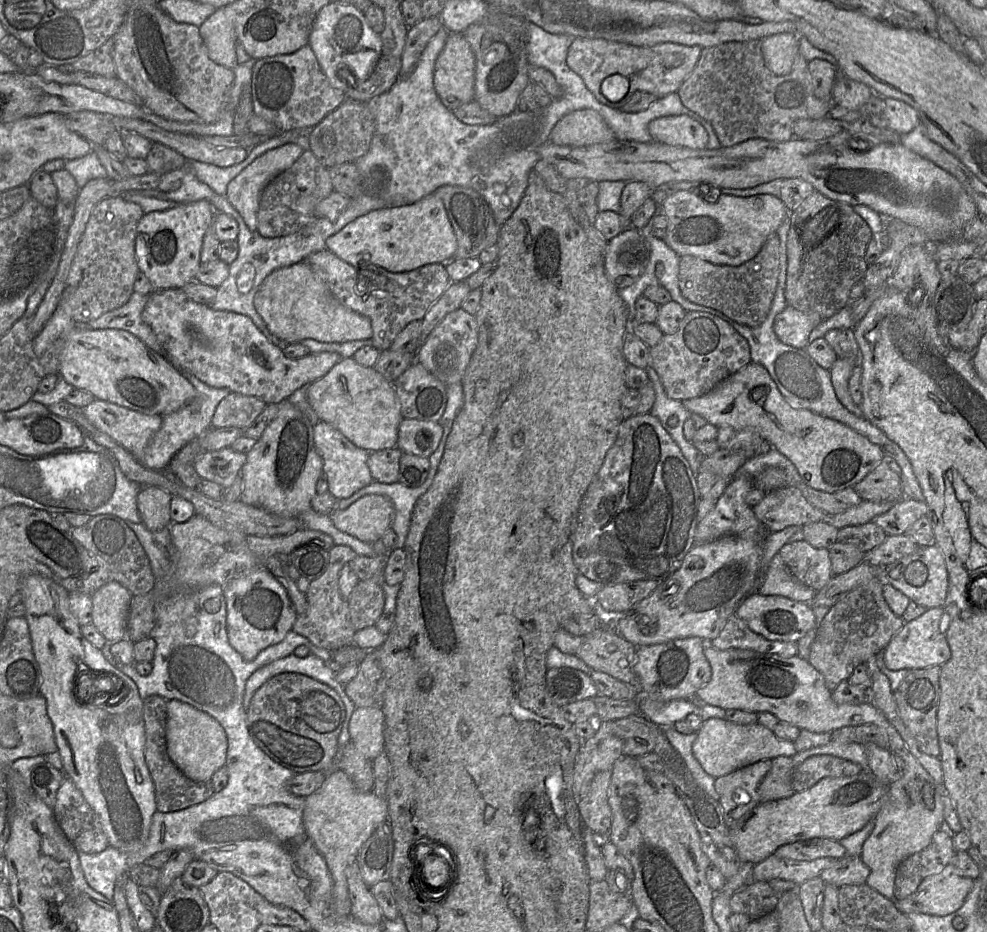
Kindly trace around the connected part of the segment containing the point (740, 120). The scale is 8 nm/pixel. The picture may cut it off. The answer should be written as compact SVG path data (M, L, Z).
M761 40L733 41L703 48L694 70L677 93L686 108L712 125L723 147L754 138L788 141L794 137L796 120L825 118L832 107L832 102L814 95L808 62L803 55L796 56L789 74L778 76L765 64Z

